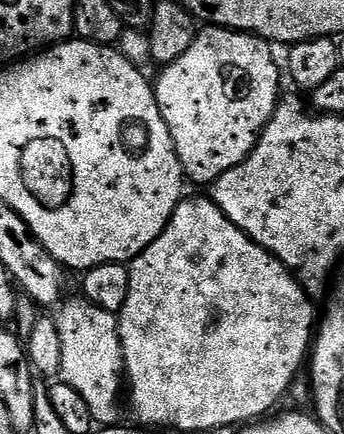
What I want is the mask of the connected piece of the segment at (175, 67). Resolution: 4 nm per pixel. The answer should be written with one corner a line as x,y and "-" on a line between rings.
210,26
198,29
196,36
193,38
191,48
187,48
187,52
183,52
183,56
179,56
179,60
168,63
164,67
165,70
158,78
155,78
155,89
157,92
157,103
159,104
159,112
163,116
163,120
167,124
167,128
171,132
171,140
175,144
175,152
181,161
181,167
185,169
186,179
192,182
205,182
212,184
219,176
223,176
223,172
227,172
231,168
235,168
249,155
257,140
261,136
265,125
273,119
273,113
277,111
279,105
279,97
277,93
281,90
281,78
283,82
283,74
277,71
277,58
273,55
274,47
261,38
258,34
245,34
241,30
228,30
225,26

